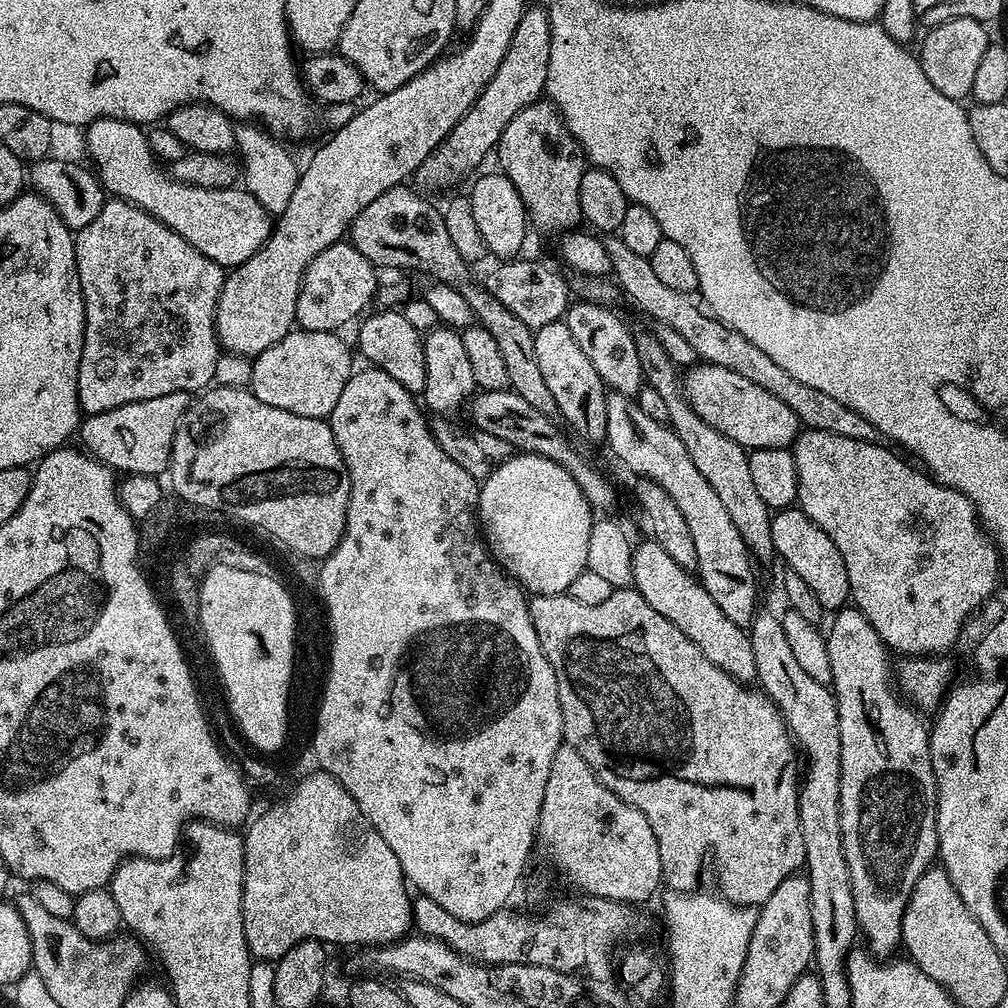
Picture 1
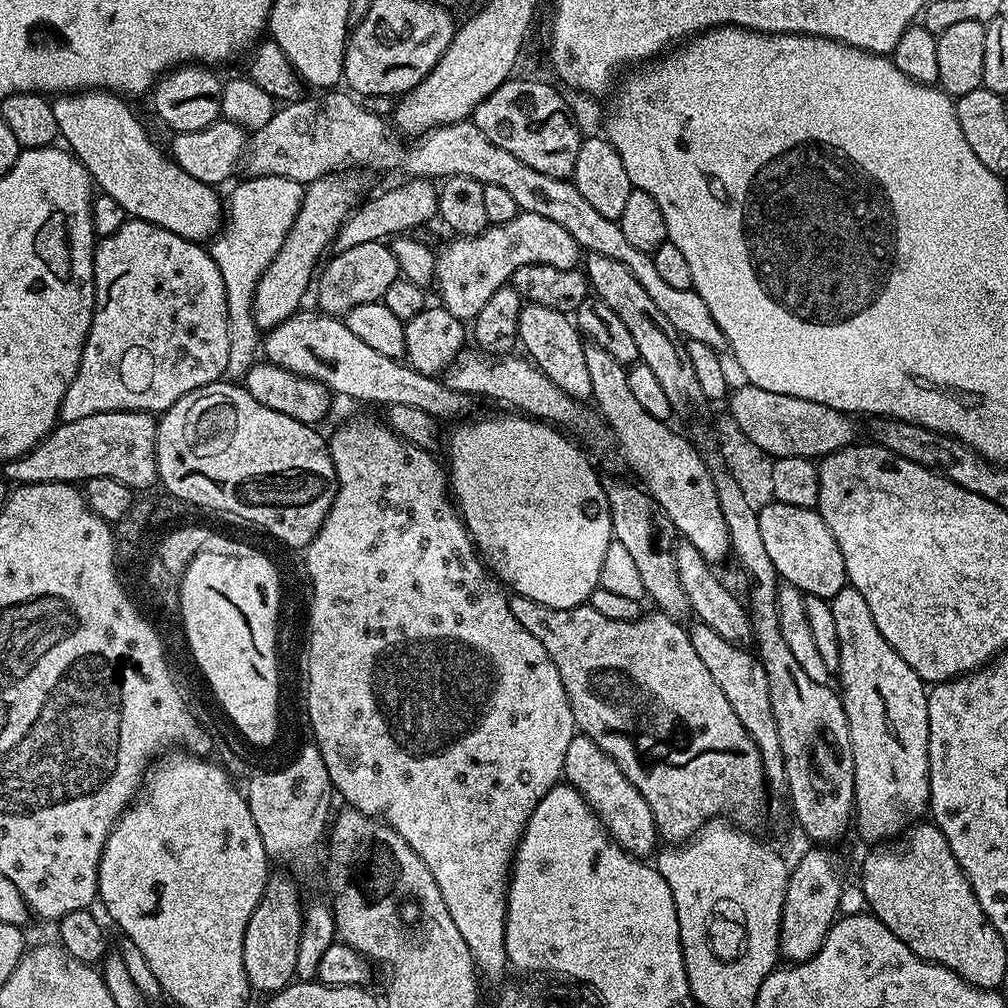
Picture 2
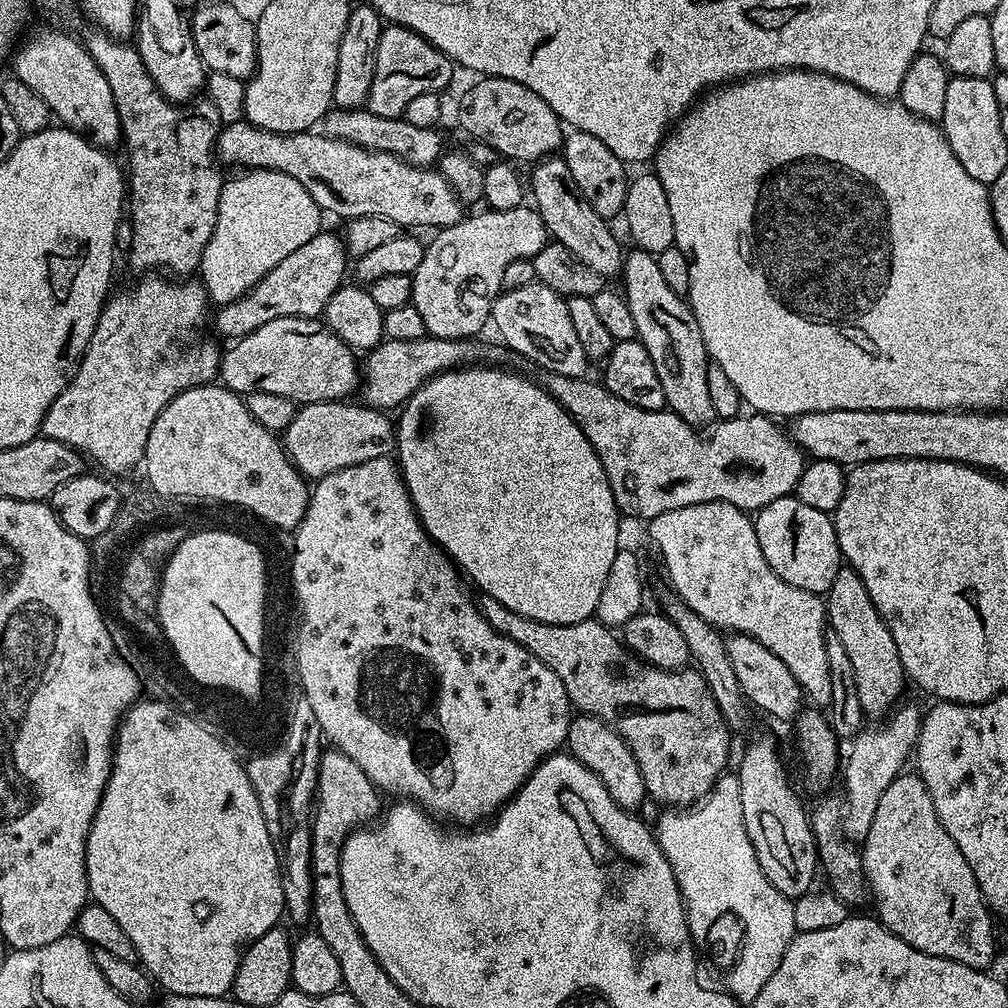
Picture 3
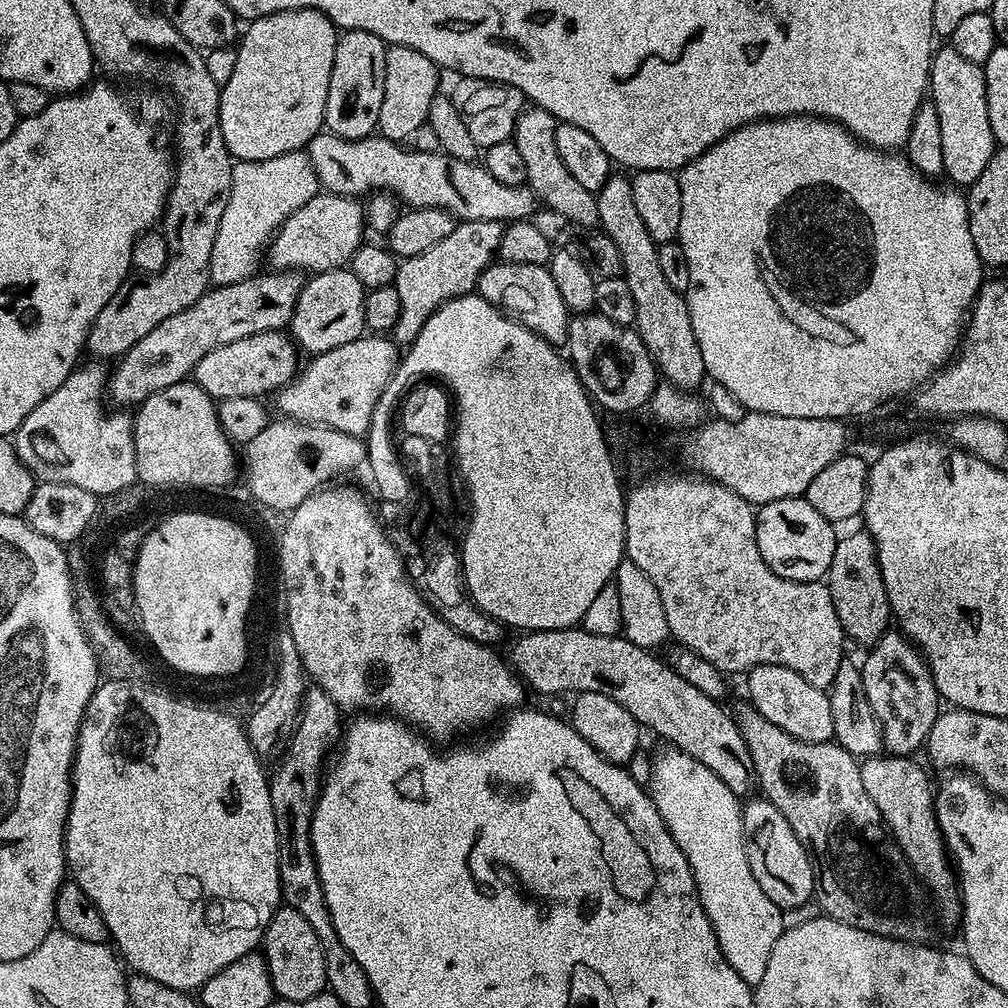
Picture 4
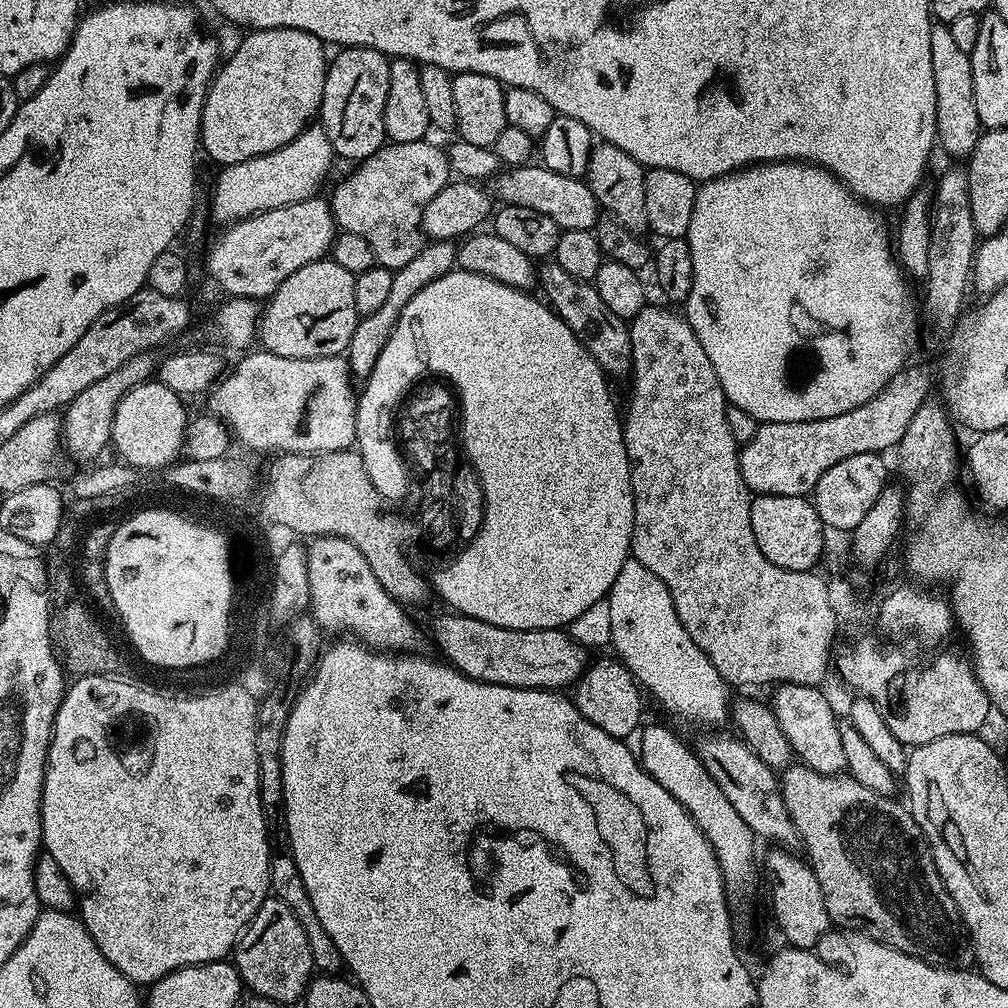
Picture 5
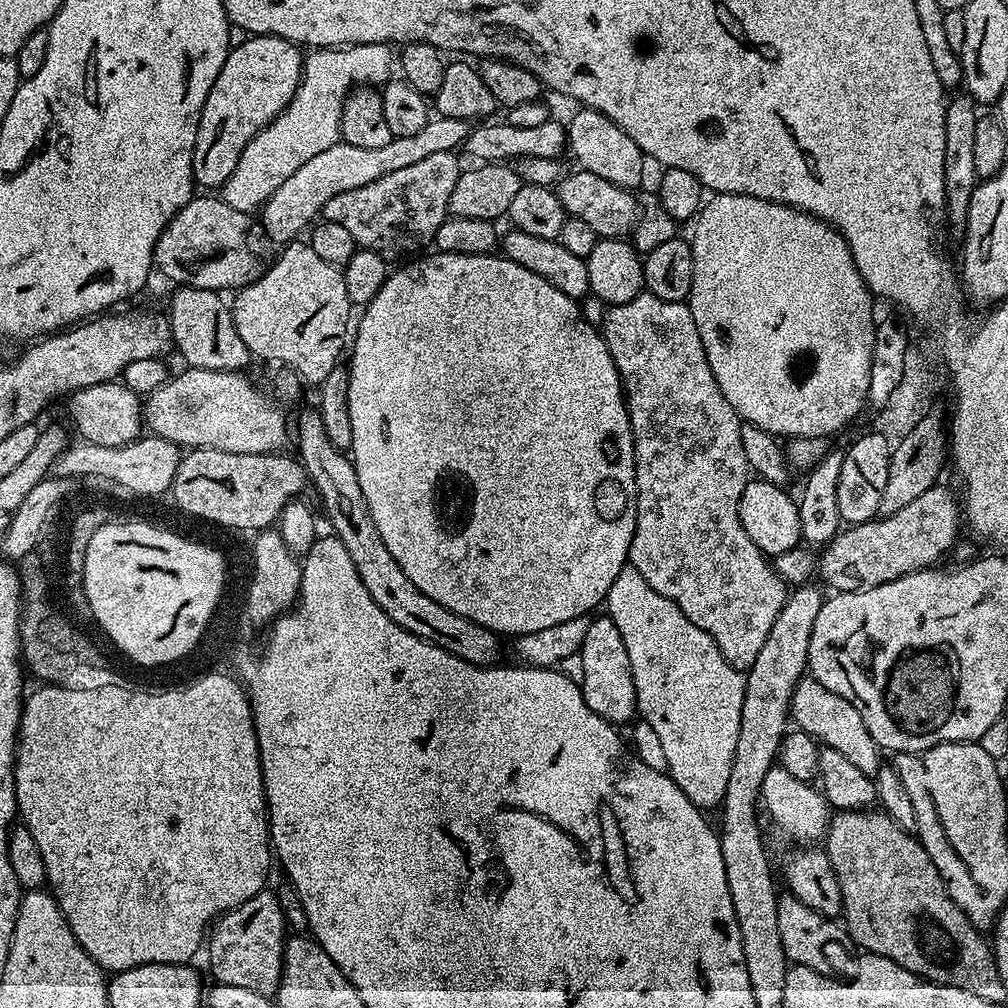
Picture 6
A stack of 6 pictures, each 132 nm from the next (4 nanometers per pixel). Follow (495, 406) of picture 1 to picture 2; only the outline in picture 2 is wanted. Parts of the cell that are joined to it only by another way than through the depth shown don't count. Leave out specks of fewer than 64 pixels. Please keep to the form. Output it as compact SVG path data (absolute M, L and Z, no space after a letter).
M319 310L295 312L286 318L286 322L267 329L262 340L262 352L267 363L281 364L294 374L317 380L337 397L349 396L352 400L365 400L368 404L381 406L414 406L441 421L467 417L474 403L471 393L450 390L444 386L443 379L414 370L407 362L378 354L378 350L357 338L341 317L329 316Z

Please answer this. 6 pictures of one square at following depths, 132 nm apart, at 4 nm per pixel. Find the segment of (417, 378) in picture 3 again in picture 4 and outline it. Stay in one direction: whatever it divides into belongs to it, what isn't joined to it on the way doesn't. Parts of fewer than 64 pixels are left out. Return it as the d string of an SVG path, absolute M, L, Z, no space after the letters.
M365 334L346 346L334 346L334 350L313 355L308 365L297 371L296 377L275 393L274 400L280 407L279 415L290 420L299 420L305 424L321 424L324 428L342 430L351 436L363 437L372 424L372 415L378 402L388 391L388 384L396 375L402 359L401 349L395 340L384 334Z

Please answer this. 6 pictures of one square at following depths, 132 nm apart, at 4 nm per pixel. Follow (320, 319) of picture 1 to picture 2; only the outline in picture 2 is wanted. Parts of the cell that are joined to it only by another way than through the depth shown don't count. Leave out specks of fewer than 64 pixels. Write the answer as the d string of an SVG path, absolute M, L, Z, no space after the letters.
M384 240L362 242L362 246L350 246L350 250L339 250L336 257L319 269L314 284L314 296L319 311L329 316L343 317L354 306L366 306L366 302L383 301L390 282L401 279L398 258L394 258L391 247Z

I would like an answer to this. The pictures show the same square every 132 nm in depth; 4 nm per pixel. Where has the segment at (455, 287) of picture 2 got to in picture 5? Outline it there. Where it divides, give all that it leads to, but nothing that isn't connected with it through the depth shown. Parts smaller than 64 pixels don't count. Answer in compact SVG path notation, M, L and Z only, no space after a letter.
M434 240L425 243L420 253L407 262L406 266L393 271L390 295L386 297L386 303L374 314L357 319L356 329L350 338L346 353L348 371L352 373L353 377L366 378L371 374L374 370L374 362L378 358L382 346L386 346L406 302L410 302L410 298L414 298L414 294L418 294L418 290L422 290L422 286L434 282L434 278L444 276L456 268L456 249L457 245L450 240Z

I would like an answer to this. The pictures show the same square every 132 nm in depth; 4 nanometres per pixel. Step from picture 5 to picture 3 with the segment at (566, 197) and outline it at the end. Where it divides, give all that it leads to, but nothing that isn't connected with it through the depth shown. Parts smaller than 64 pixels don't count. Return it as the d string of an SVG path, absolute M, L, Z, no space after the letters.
M247 122L225 123L216 134L215 153L225 165L227 165L226 163L241 164L241 169L244 170L261 168L262 170L274 170L275 172L281 172L282 174L290 174L290 178L295 178L297 182L302 182L302 186L306 186L310 198L314 198L314 202L320 207L321 213L324 214L333 212L336 216L344 216L343 218L351 218L354 216L385 216L386 218L390 218L390 222L400 225L401 229L404 230L416 230L412 228L432 228L431 230L439 230L442 228L449 228L450 225L458 223L466 212L465 205L462 203L460 197L457 196L455 188L452 187L450 181L435 167L429 166L427 168L420 168L417 164L407 164L405 160L398 158L394 154L375 152L369 148L363 148L357 144L352 144L348 140L339 140L333 136L321 134L316 130L309 130L306 132L271 132L270 130L255 128L253 124Z

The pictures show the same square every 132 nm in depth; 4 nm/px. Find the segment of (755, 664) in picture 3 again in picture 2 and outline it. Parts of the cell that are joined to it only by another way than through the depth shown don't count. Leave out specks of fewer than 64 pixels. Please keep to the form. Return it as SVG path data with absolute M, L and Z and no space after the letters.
M687 542L675 545L676 565L678 566L678 582L682 582L682 590L688 599L691 615L699 623L710 626L714 634L722 634L726 642L748 646L753 643L752 624L748 621L748 609L743 603L736 601L736 596L726 588L715 576L709 560L702 558L698 550Z

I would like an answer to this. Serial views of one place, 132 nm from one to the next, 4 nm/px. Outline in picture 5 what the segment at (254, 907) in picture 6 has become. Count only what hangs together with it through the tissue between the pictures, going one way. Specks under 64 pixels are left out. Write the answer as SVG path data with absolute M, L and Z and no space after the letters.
M275 898L264 900L262 906L258 906L252 921L245 924L236 941L234 963L241 985L251 995L273 1000L282 1006L288 1006L295 1000L303 1001L314 977L306 930L302 930L298 918L294 918L294 910L290 910L286 902Z

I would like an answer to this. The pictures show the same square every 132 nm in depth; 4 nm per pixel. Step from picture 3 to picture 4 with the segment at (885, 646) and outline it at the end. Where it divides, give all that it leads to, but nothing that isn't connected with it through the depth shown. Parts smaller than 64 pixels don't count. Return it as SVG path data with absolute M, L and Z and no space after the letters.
M859 531L837 539L826 583L834 598L834 610L838 610L838 622L844 627L845 637L849 641L857 640L863 646L871 646L883 632L889 631L892 608L888 605L882 570L878 566L876 543L867 531Z

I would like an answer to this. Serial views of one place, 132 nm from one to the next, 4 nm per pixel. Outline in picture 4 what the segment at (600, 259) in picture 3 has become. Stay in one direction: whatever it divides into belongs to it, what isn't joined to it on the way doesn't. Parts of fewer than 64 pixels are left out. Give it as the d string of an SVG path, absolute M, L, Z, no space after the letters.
M538 106L525 107L518 118L511 139L518 146L518 154L522 154L522 163L526 165L527 187L532 189L543 207L545 204L550 211L565 216L570 223L580 228L595 229L600 223L596 197L574 179L574 174L566 170L566 162L562 162L558 155L557 123L556 116L550 114L550 110L542 110Z

